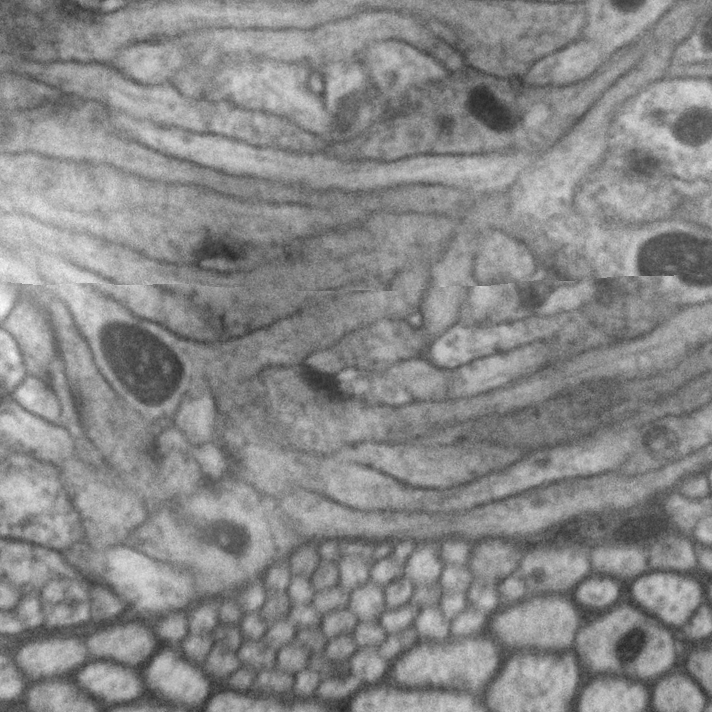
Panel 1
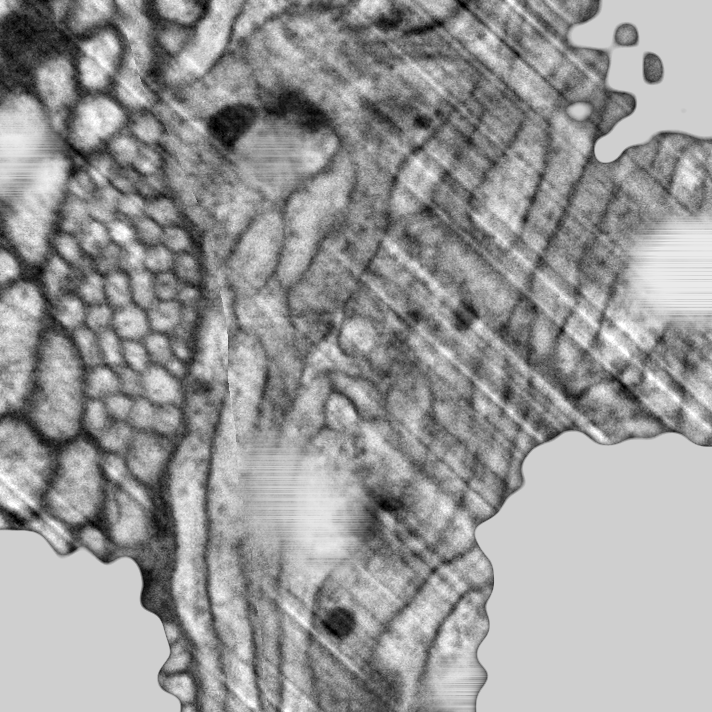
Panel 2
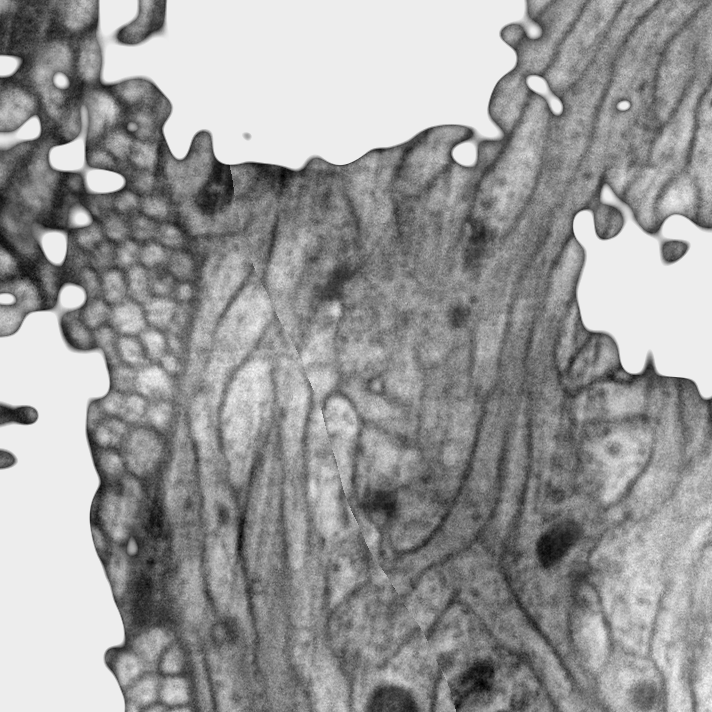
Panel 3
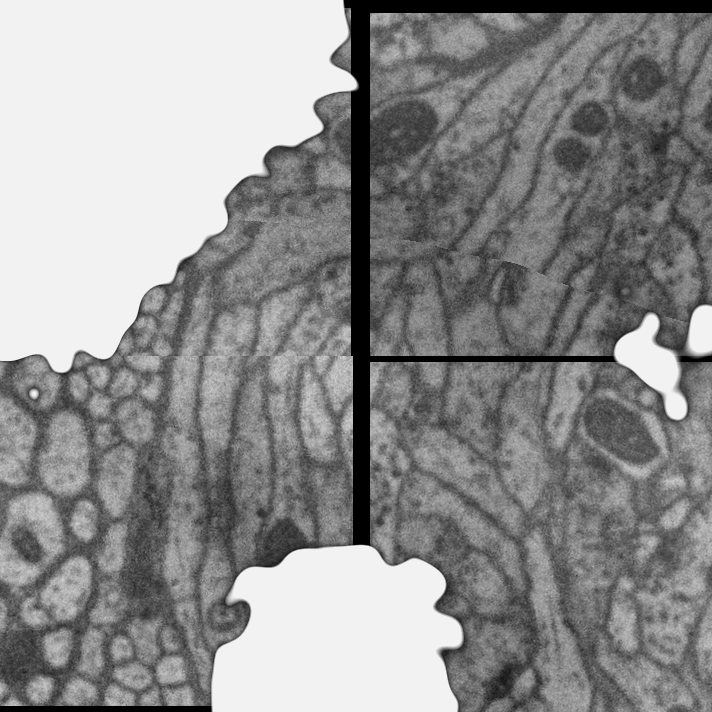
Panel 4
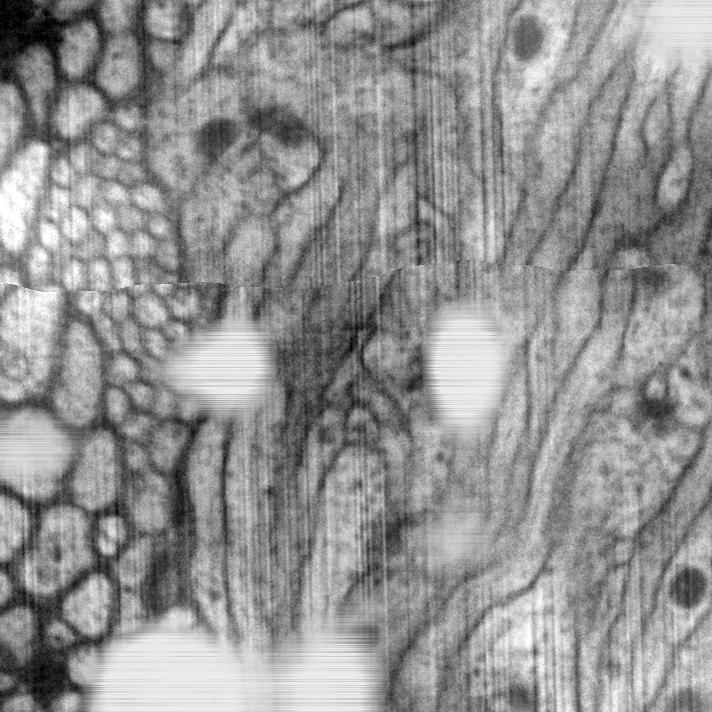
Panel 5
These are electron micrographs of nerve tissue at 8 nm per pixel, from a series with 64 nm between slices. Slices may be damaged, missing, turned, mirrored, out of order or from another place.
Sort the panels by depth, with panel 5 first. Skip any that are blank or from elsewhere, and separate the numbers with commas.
5, 2, 3, 1, 4

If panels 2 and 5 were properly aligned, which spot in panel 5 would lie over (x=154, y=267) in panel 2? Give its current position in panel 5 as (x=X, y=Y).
(x=132, y=252)

